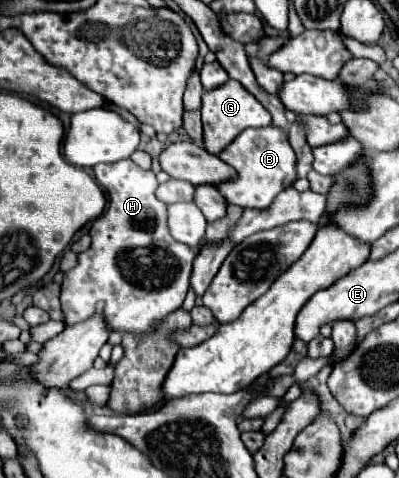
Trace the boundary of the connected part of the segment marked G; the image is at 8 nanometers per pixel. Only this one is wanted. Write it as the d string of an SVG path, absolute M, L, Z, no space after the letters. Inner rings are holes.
M233 79L219 85L217 89L203 93L201 103L201 115L203 115L203 147L205 151L219 155L243 129L247 127L263 127L271 123L269 111L249 93L245 87Z

